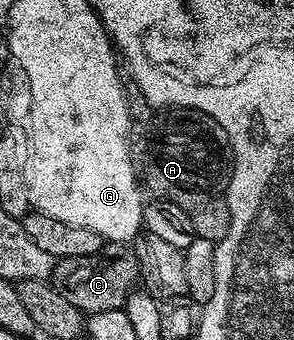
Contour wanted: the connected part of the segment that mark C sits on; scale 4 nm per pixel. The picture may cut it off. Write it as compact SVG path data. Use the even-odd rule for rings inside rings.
M130 250L103 251L97 256L64 258L54 265L53 283L65 291L68 302L84 314L104 310L125 309L126 300L132 289L139 283L138 263Z

